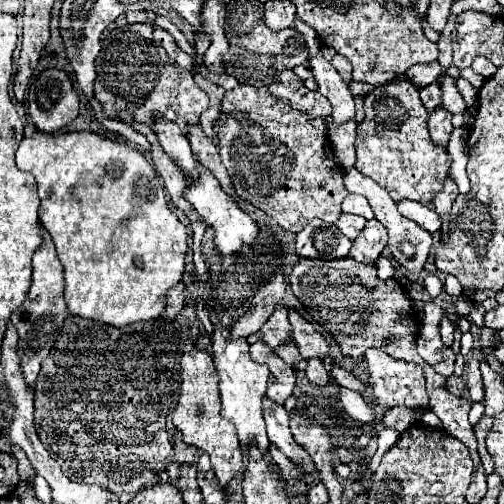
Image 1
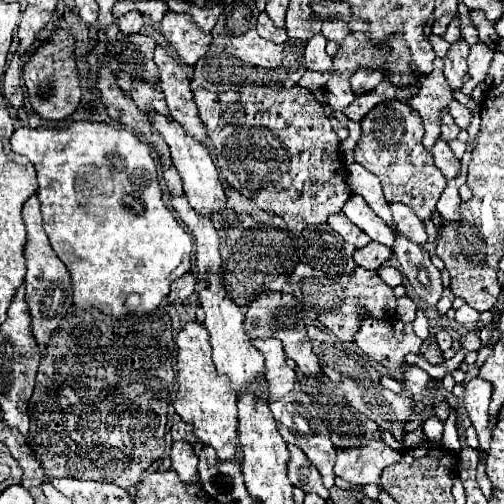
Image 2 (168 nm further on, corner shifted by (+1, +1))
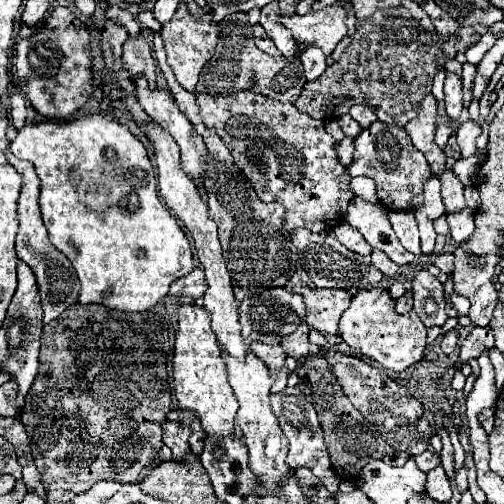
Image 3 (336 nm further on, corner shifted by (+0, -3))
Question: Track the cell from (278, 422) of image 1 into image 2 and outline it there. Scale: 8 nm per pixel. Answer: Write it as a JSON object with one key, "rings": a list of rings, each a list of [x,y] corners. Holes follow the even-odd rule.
{"rings":[[[288,446],[290,462],[288,462],[288,478],[296,488],[302,488],[306,494],[316,492],[326,502],[330,502],[330,492],[324,488],[320,472],[306,460],[304,452],[296,446]]]}

